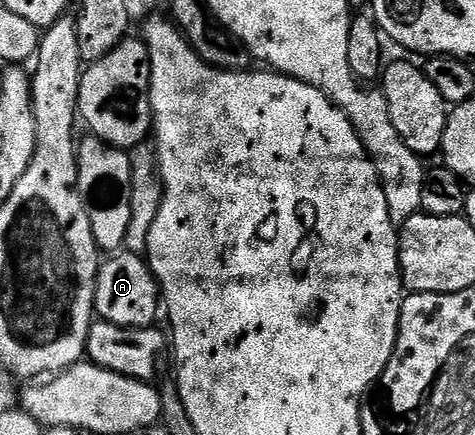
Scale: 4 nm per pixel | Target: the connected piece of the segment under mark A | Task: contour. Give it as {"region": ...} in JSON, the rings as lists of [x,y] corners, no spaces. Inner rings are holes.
{"region":[[[119,252],[101,262],[96,291],[94,311],[101,320],[119,325],[125,329],[145,329],[153,326],[160,317],[160,290],[149,264],[139,254]]]}

